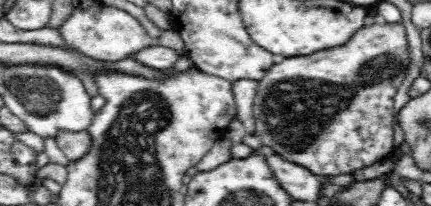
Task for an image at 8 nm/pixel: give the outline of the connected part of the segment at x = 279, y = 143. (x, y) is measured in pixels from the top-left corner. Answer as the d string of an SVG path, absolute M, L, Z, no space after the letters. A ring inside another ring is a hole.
M378 21L372 26L366 26L352 35L344 45L332 50L324 50L298 58L281 58L258 81L254 98L253 115L256 122L256 134L264 146L270 146L275 154L290 162L307 168L312 174L322 175L324 178L336 174L352 174L356 170L372 166L376 162L389 158L394 149L394 96L398 87L407 76L409 66L409 44L406 38L406 28L402 23L383 23Z

